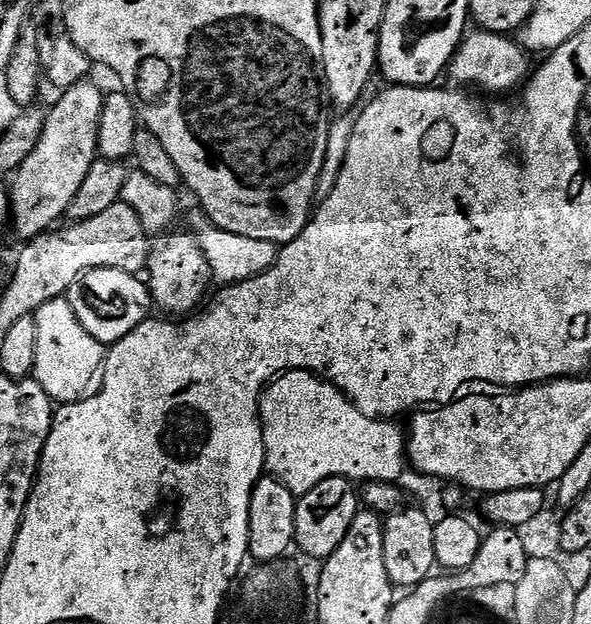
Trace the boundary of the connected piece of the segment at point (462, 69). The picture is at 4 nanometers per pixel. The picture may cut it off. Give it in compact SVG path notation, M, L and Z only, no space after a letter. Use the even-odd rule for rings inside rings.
M482 29L473 31L460 43L458 51L451 59L449 75L459 82L456 84L467 89L480 87L483 91L492 91L495 94L492 96L495 97L502 96L499 95L502 91L511 91L514 87L516 89L522 88L533 70L532 56L527 48L511 35L499 35L495 31Z

